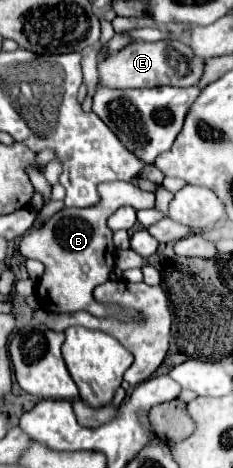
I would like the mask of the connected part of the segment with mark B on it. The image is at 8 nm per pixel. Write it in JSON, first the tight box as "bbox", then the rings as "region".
{"bbox":[19,181,155,317],"region":[[[127,181],[101,183],[97,191],[101,197],[97,205],[85,209],[65,207],[49,217],[39,231],[27,233],[19,243],[19,251],[23,257],[37,259],[45,265],[45,273],[37,283],[37,297],[47,311],[89,311],[91,315],[103,317],[105,307],[93,299],[93,289],[105,283],[115,267],[115,245],[111,239],[111,229],[107,227],[107,217],[123,205],[131,205],[135,209],[147,209],[155,205],[155,197],[151,191],[141,191]]]}

